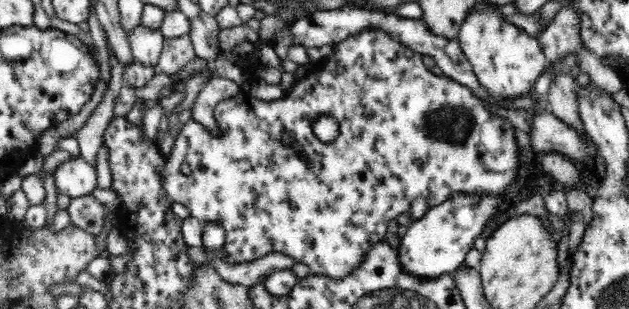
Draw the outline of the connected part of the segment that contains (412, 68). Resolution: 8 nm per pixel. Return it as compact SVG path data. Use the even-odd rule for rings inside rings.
M370 25L360 29L358 33L348 35L344 41L335 44L333 54L322 64L317 72L310 72L305 80L299 80L295 86L276 101L262 101L250 96L241 89L234 97L223 99L214 108L216 129L210 131L200 123L190 119L181 126L164 171L162 185L168 192L172 202L186 206L192 217L196 217L205 225L215 223L224 228L225 244L220 248L227 252L227 258L222 259L229 264L252 262L272 252L291 255L296 261L308 265L316 275L327 275L332 279L344 277L362 261L362 255L374 243L385 240L386 225L399 215L407 216L410 221L420 219L428 209L442 205L448 199L459 195L486 197L486 195L502 195L508 185L515 181L520 166L520 151L514 136L514 127L506 118L494 115L489 111L481 98L473 91L452 78L438 76L424 67L420 52L404 45L395 35L382 29L379 25ZM328 115L338 122L338 135L334 141L324 143L313 135L313 125L318 116ZM288 131L292 137L292 145L285 145L280 135Z

